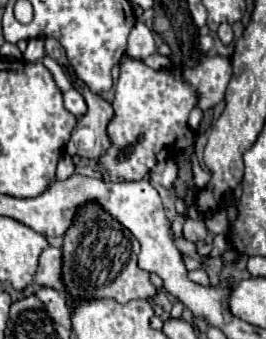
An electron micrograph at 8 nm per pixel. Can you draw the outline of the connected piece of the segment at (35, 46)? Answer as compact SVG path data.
M30 39L28 49L24 53L26 61L40 61L44 57L44 41L42 39Z

